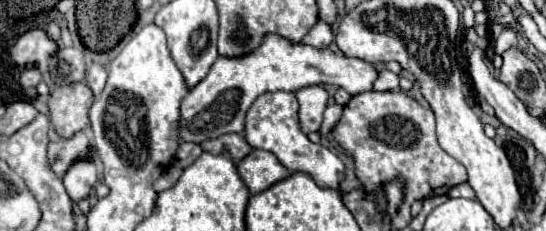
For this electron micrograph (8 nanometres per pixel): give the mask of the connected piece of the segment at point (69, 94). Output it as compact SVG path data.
M85 84L57 86L49 96L49 118L61 138L71 138L75 132L89 128L89 106L93 94Z

